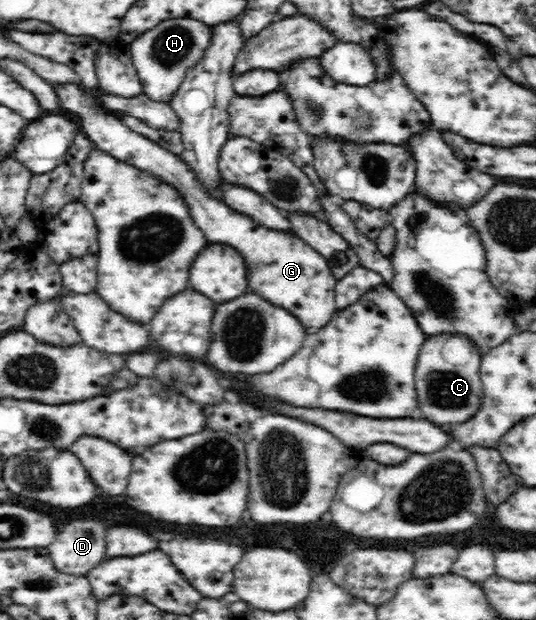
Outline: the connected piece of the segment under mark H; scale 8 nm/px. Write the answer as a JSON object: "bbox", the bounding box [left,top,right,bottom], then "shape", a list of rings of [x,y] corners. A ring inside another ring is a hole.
{"bbox":[130,18,213,102],"shape":[[[191,18],[166,19],[149,31],[141,33],[130,45],[131,57],[143,84],[144,94],[156,102],[168,102],[183,78],[210,47],[213,28]]]}

